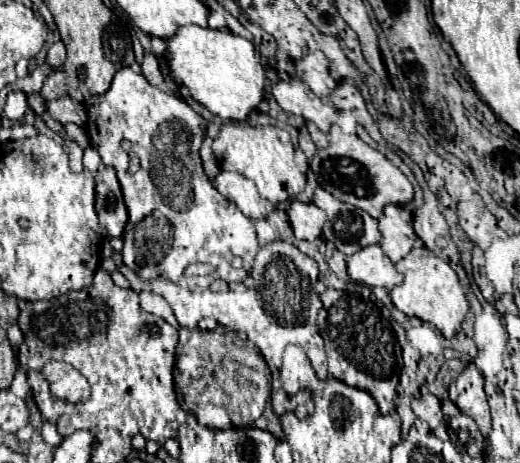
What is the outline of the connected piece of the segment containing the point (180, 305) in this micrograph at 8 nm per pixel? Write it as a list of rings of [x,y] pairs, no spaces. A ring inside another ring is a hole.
[[[284,240],[278,242],[270,242],[266,246],[262,246],[256,254],[256,260],[252,264],[252,278],[254,278],[254,286],[244,290],[244,292],[212,292],[212,290],[204,290],[202,294],[198,292],[190,292],[170,280],[152,280],[152,282],[142,282],[128,266],[120,266],[118,268],[124,278],[130,282],[132,290],[140,288],[140,290],[148,290],[148,292],[156,292],[160,294],[170,308],[174,310],[174,316],[178,320],[178,324],[182,328],[196,328],[196,324],[210,316],[214,318],[218,324],[228,326],[230,330],[236,330],[238,334],[246,334],[250,338],[250,342],[254,342],[268,368],[272,374],[272,408],[276,414],[284,414],[284,412],[300,412],[300,418],[312,414],[312,400],[308,392],[300,392],[292,398],[288,398],[282,388],[280,388],[280,380],[278,380],[278,368],[280,368],[280,356],[284,352],[284,348],[288,344],[300,344],[312,366],[316,368],[316,374],[320,378],[326,378],[328,374],[328,356],[324,352],[324,340],[318,332],[316,326],[316,316],[322,308],[322,302],[318,298],[318,294],[312,288],[312,280],[310,280],[310,272],[316,270],[314,268],[314,260],[308,258],[306,254],[302,254],[294,244],[288,244]]]

